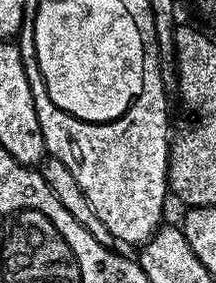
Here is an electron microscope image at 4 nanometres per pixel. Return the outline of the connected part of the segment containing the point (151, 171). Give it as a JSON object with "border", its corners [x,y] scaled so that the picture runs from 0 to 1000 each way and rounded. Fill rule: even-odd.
{"border":[[[736,219],[662,233],[662,290],[644,290],[644,332],[625,332],[625,346],[588,346],[588,375],[569,375],[551,403],[514,403],[514,417],[375,424],[370,413],[329,413],[319,396],[245,367],[245,350],[218,336],[218,314],[194,297],[167,300],[157,325],[162,378],[181,399],[181,431],[213,459],[208,484],[231,555],[282,565],[282,580],[301,580],[301,594],[338,608],[338,636],[375,650],[375,678],[394,678],[394,707],[412,707],[449,777],[486,792],[486,806],[537,859],[593,855],[625,876],[685,855],[759,781],[755,710],[782,700],[782,661],[769,625],[755,625],[773,608],[782,541],[782,459],[773,466],[782,318],[755,300]]]}

